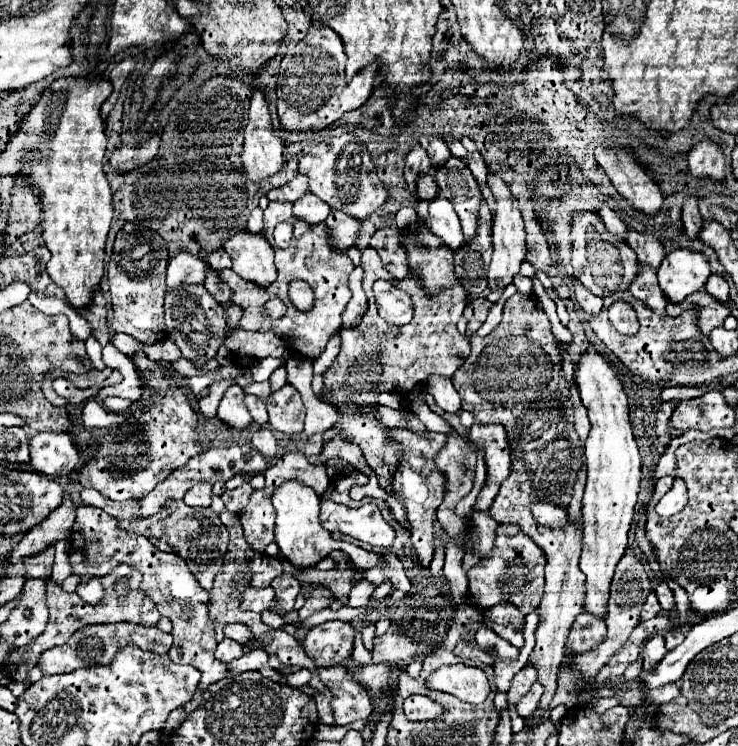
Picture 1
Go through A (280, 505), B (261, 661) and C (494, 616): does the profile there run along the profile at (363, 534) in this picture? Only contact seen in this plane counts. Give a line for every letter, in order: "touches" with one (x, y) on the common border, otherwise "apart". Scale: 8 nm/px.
A: touches (319, 518)
B: apart
C: apart

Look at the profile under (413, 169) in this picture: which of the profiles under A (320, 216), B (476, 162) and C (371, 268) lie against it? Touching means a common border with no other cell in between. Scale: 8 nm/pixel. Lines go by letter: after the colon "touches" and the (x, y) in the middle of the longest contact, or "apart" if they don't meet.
A: apart
B: apart
C: apart

